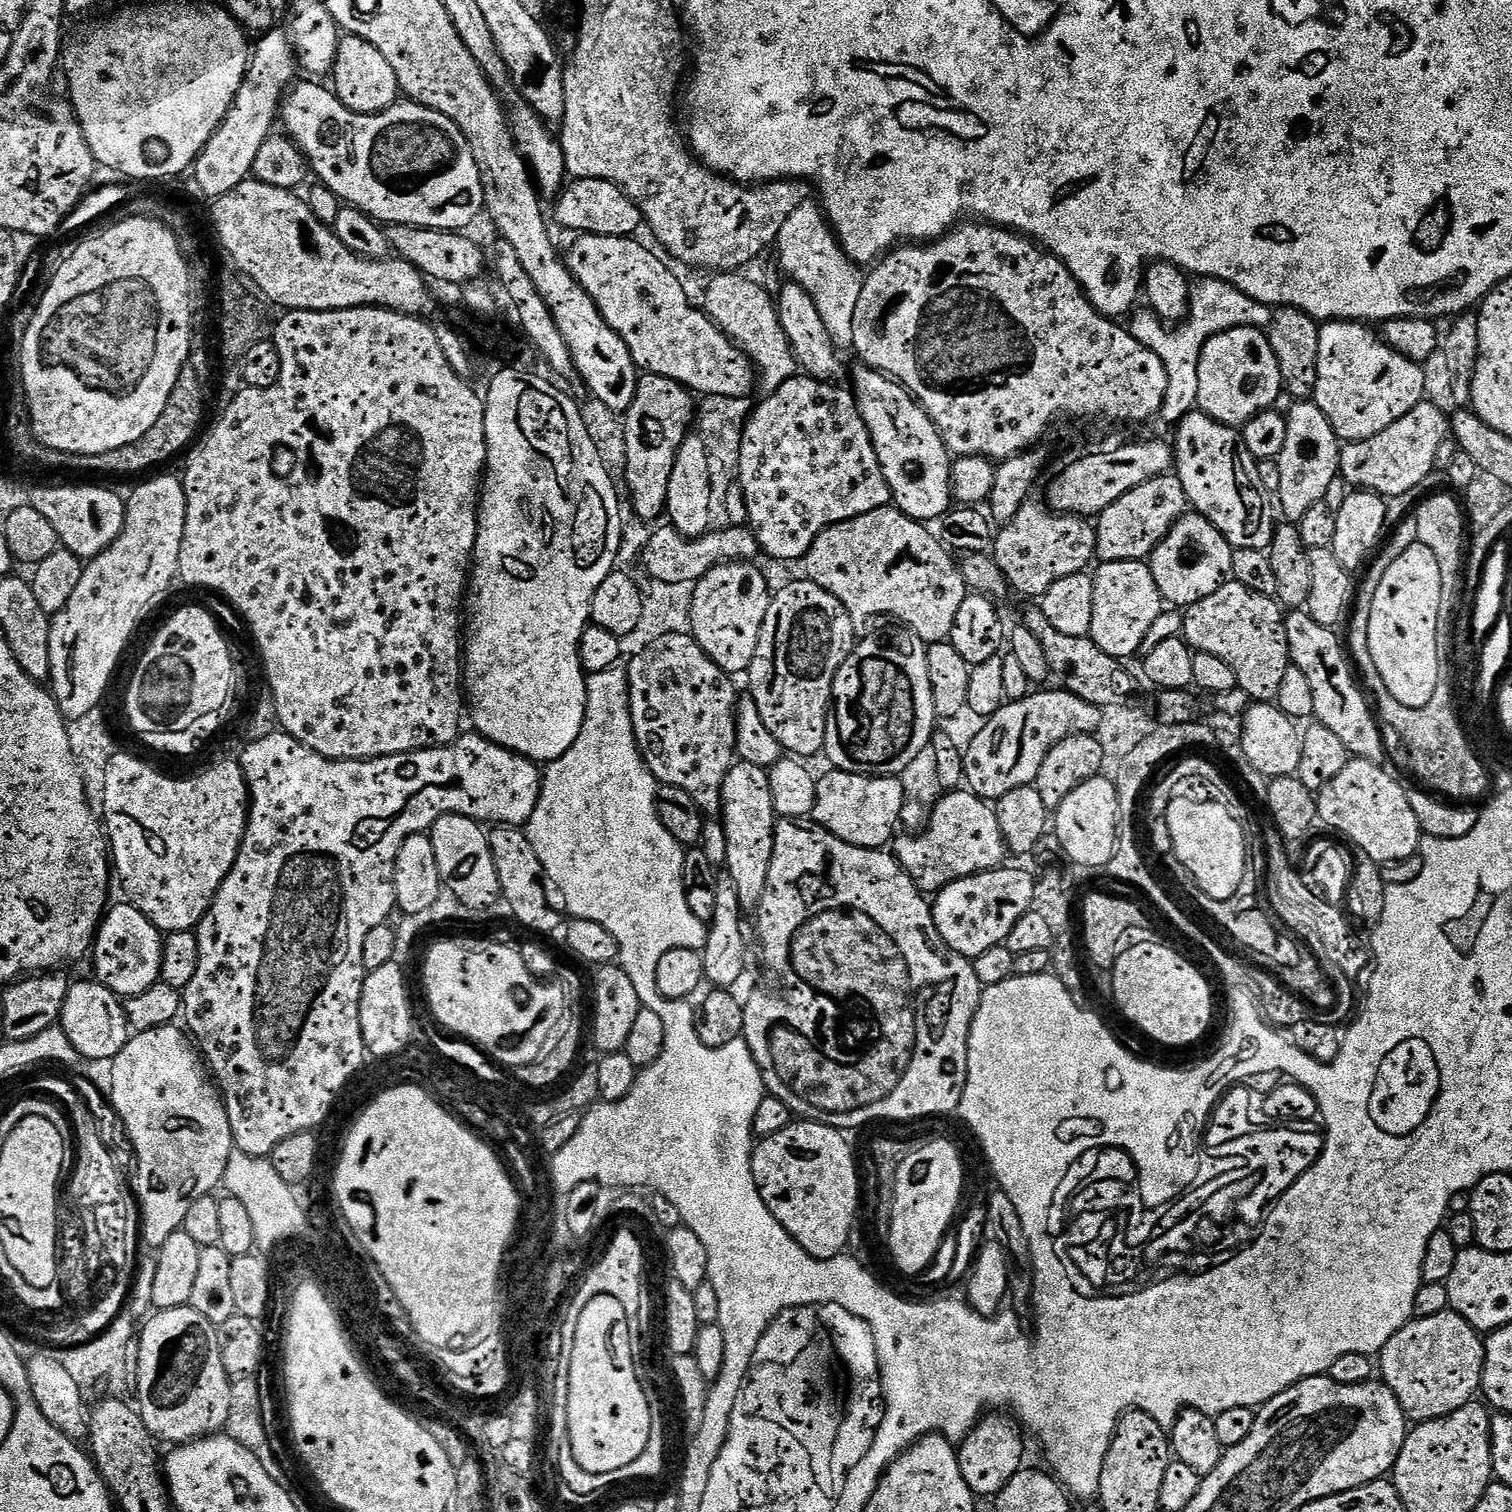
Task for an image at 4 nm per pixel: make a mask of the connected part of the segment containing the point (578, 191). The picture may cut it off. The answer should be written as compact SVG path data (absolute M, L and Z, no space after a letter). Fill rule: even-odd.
M576 180L569 183L559 193L556 202L556 220L562 227L569 228L572 234L635 237L640 224L642 228L645 223L644 214L640 211L640 205L632 197L627 196L614 182Z

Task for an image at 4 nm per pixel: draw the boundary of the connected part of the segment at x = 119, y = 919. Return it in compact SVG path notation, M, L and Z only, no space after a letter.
M126 900L113 903L104 913L97 927L96 939L93 941L92 959L97 983L106 986L112 993L121 998L129 999L146 992L160 980L162 954L164 953L164 934L133 904Z

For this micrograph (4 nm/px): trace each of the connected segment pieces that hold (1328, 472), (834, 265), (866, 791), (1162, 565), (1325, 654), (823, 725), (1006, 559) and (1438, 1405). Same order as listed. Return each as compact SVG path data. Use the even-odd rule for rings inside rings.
M1314 400L1297 401L1288 410L1287 440L1282 454L1278 457L1281 472L1281 488L1278 493L1280 504L1289 521L1299 522L1316 504L1325 499L1324 495L1338 480L1340 470L1340 449L1342 441L1329 422L1326 414Z
M805 202L798 206L798 210L786 218L786 226L782 226L775 247L780 248L780 264L788 278L801 284L814 298L818 314L822 314L822 322L826 322L833 344L837 349L848 350L854 342L854 314L858 310L858 298L864 289L865 277L844 253L823 207L812 203Z
M833 769L816 783L813 821L838 839L859 848L883 849L895 837L894 830L906 805L906 794L899 777L864 776Z
M1192 510L1187 514L1181 516L1180 521L1173 526L1166 534L1166 538L1162 538L1162 542L1153 550L1150 557L1150 567L1152 573L1154 574L1154 578L1158 582L1158 586L1160 587L1160 595L1164 597L1165 601L1169 605L1172 606L1187 606L1190 604L1197 604L1198 602L1202 602L1202 598L1210 598L1210 594L1214 594L1226 581L1231 577L1232 574L1232 553L1234 549L1231 544L1229 544L1228 540L1218 529L1216 529L1213 524L1205 518L1205 516L1200 515L1199 512Z
M1295 609L1285 617L1291 663L1306 674L1314 691L1315 719L1342 739L1349 755L1357 759L1383 763L1384 740L1375 711L1358 683L1347 651L1333 629L1324 628L1306 610ZM1353 672L1353 674L1352 674ZM1356 680L1357 684L1356 684ZM1360 688L1361 690L1360 690Z
M807 578L788 584L773 595L772 605L763 618L762 633L758 638L758 650L747 670L747 679L752 679L750 695L756 699L758 714L766 722L766 730L778 738L781 749L796 758L820 756L824 751L826 730L830 719L832 683L840 667L850 658L858 643L854 617L830 594Z
M1035 502L1024 504L1012 523L1003 525L999 529L994 549L996 565L1008 579L1009 585L1015 591L1017 588L1024 596L1032 596L1028 598L1043 597L1044 592L1050 590L1050 586L1054 586L1054 582L1062 578L1070 578L1070 574L1085 571L1089 567L1087 564L1097 559L1096 529L1087 519L1079 516L1065 516L1049 510L1043 503L1040 504Z
M1451 1310L1442 1314L1434 1314L1434 1318L1415 1318L1408 1321L1398 1334L1391 1336L1378 1353L1378 1372L1383 1383L1398 1398L1405 1416L1412 1422L1437 1420L1443 1416L1454 1414L1454 1410L1462 1410L1462 1406L1473 1403L1477 1399L1484 1382L1484 1342L1485 1337L1477 1332L1466 1318Z

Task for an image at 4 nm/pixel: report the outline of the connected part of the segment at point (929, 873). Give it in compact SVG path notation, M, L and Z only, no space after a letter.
M971 790L945 791L930 810L932 821L928 829L921 836L900 836L894 847L896 859L906 874L910 874L920 892L941 892L955 880L976 876L980 872L993 872L1005 863L1006 845L1000 818L989 801L974 795Z

